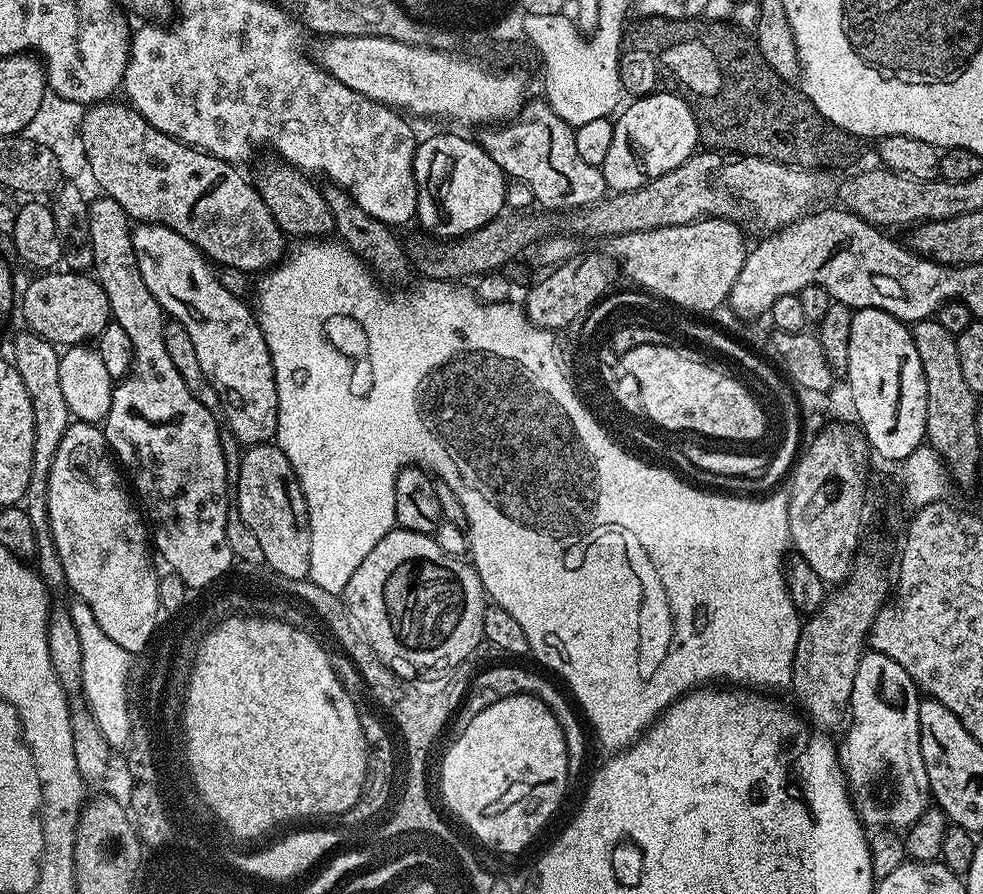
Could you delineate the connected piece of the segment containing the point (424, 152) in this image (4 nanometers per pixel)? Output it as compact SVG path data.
M432 136L418 148L421 157L428 156L428 180L436 191L436 200L444 211L444 225L439 235L444 238L459 238L467 232L478 230L505 211L504 194L506 177L504 171L494 162L494 158L475 139L467 140L464 136Z

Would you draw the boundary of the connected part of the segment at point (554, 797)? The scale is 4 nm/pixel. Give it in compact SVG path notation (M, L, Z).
M511 696L485 703L483 707L449 746L438 767L444 771L446 794L453 806L458 806L468 824L483 834L480 844L500 852L520 852L547 826L568 792L566 738L558 718L537 696Z

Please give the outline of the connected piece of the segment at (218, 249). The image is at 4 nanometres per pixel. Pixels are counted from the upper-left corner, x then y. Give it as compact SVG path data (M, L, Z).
M101 102L84 113L82 141L93 171L95 187L110 197L133 221L161 224L186 238L217 265L260 274L281 263L286 256L286 233L276 224L255 183L239 172L235 163L219 160L210 152L202 152L182 140L162 134L141 118L139 112L122 108L113 102Z

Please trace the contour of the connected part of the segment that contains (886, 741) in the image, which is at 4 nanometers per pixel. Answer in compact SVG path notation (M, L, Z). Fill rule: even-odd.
M868 650L868 660L858 662L850 701L852 725L848 728L848 741L840 748L841 763L853 789L881 784L892 792L892 804L886 805L880 816L896 830L917 824L930 807L926 762L920 749L921 699L922 693L911 674L894 658Z

